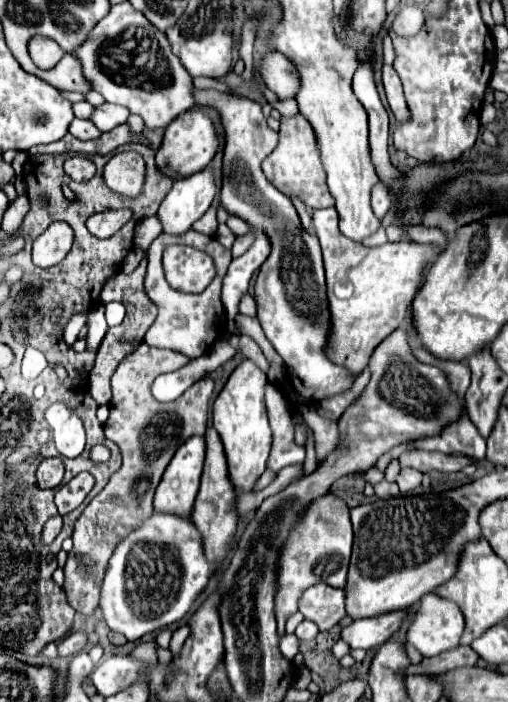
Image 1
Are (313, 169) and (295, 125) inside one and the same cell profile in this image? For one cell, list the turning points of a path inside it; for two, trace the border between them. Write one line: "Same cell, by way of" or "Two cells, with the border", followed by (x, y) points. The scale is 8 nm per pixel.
Same cell, by way of (298, 148)

